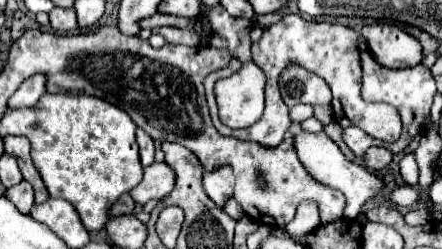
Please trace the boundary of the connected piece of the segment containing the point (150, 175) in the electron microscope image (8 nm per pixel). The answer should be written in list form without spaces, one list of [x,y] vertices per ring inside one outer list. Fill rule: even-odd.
[[[152,163],[144,167],[144,179],[136,185],[130,195],[136,205],[144,205],[150,199],[162,199],[174,189],[174,173],[166,163]]]

